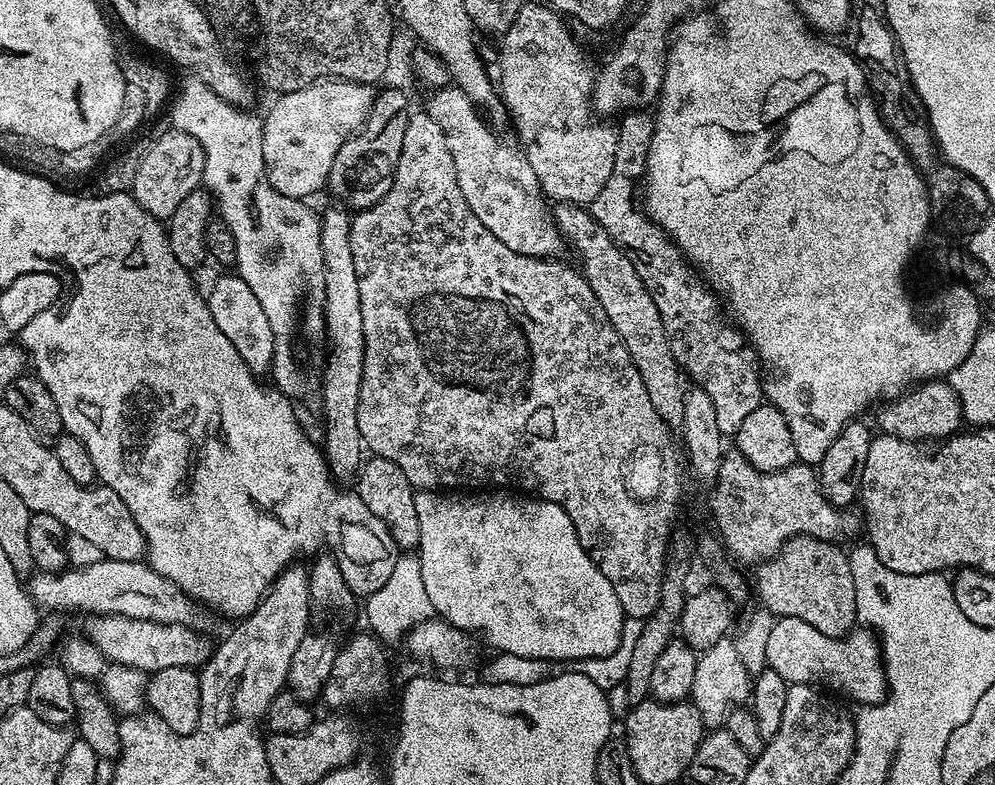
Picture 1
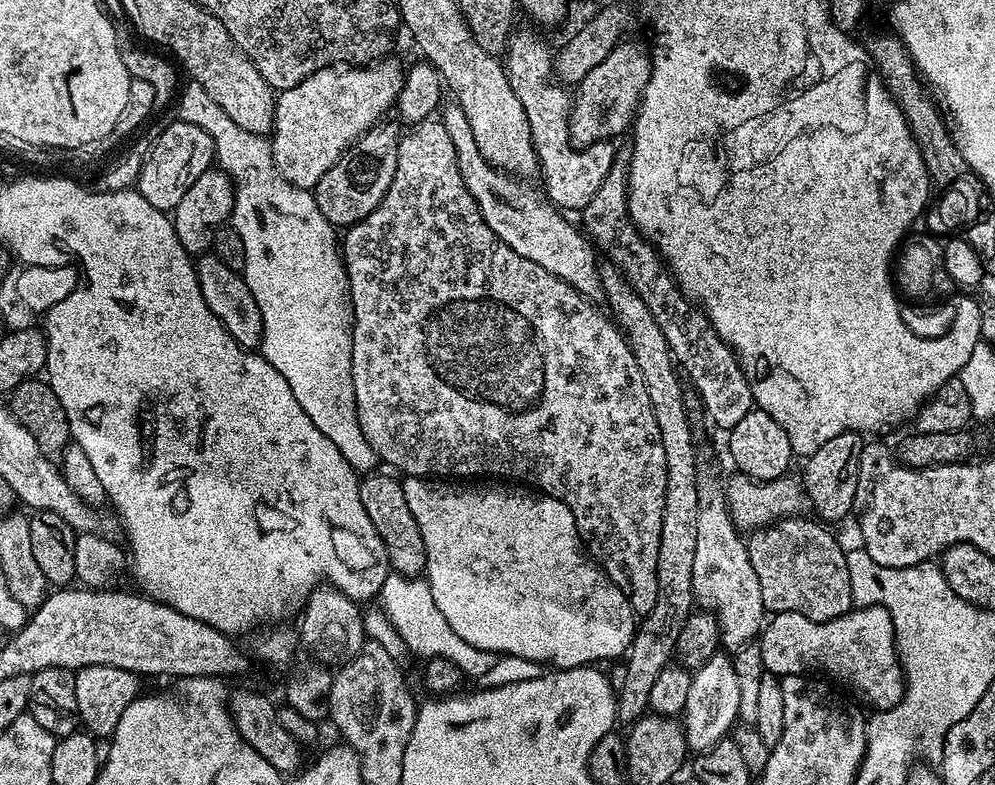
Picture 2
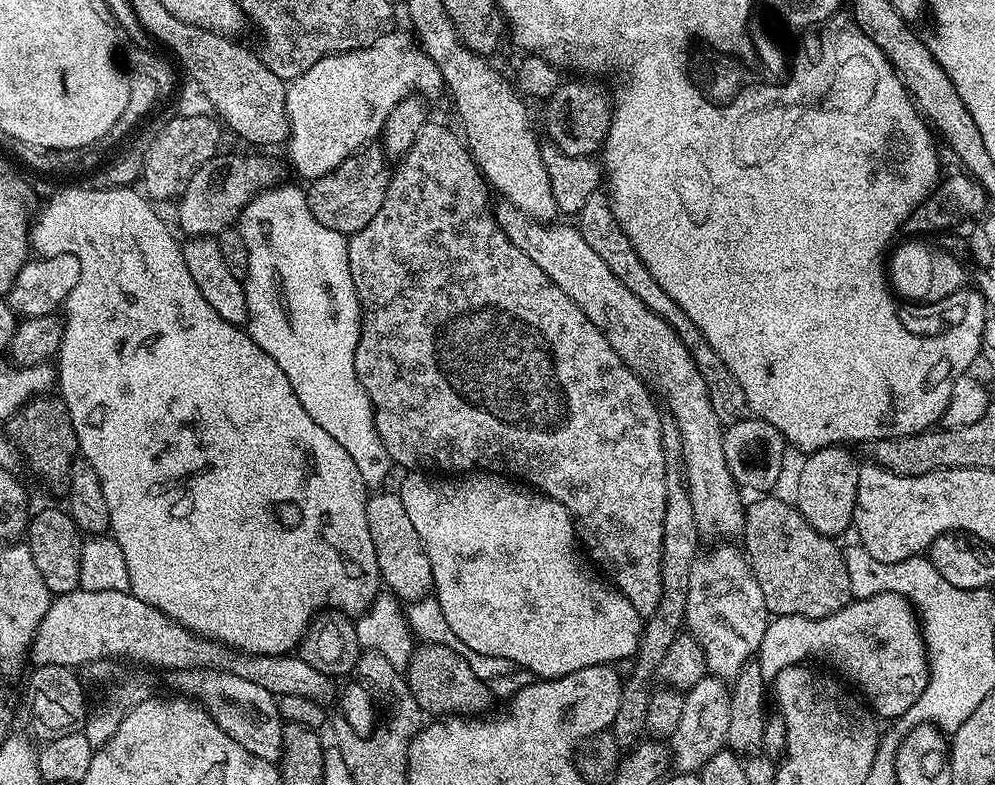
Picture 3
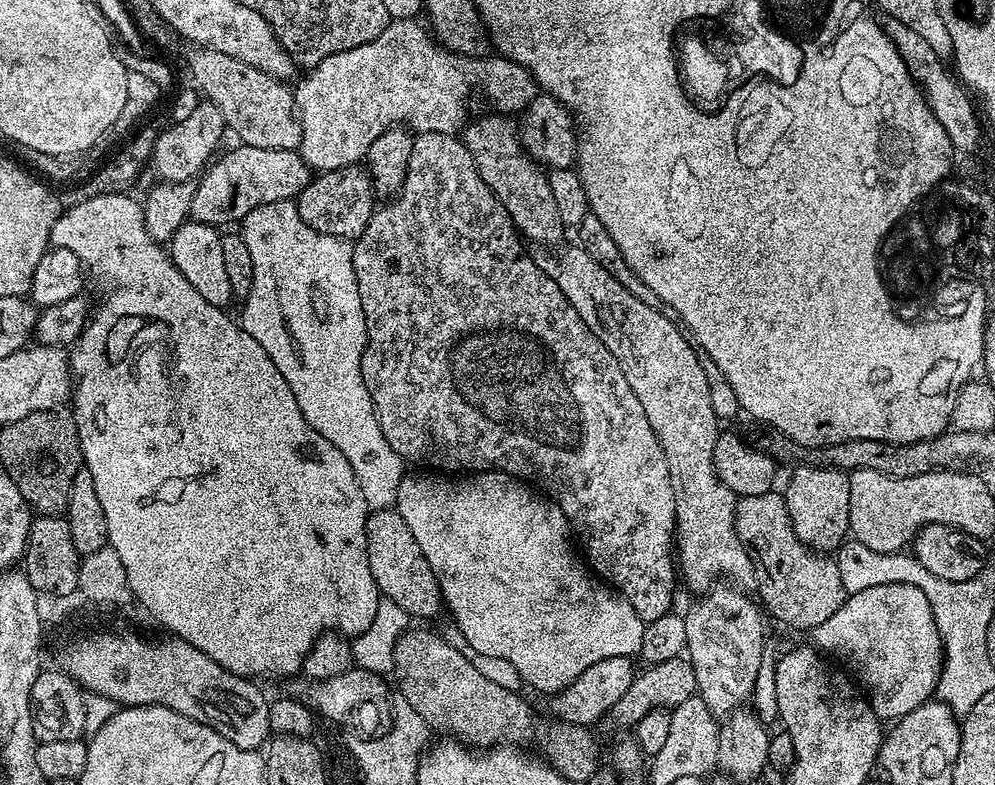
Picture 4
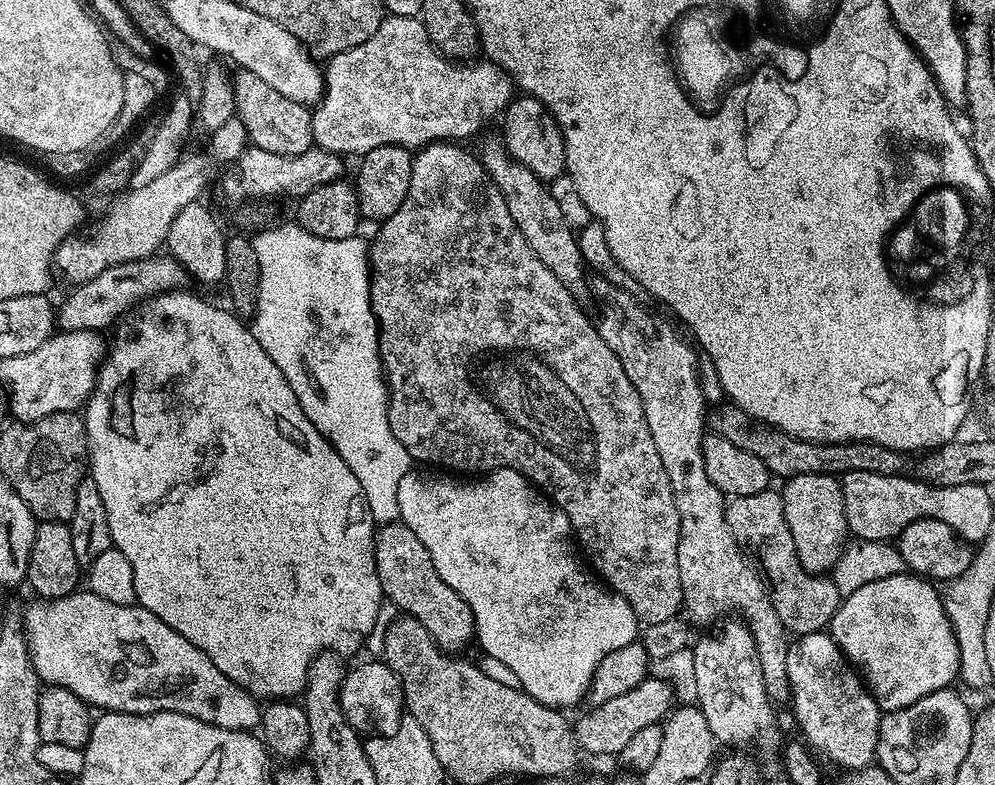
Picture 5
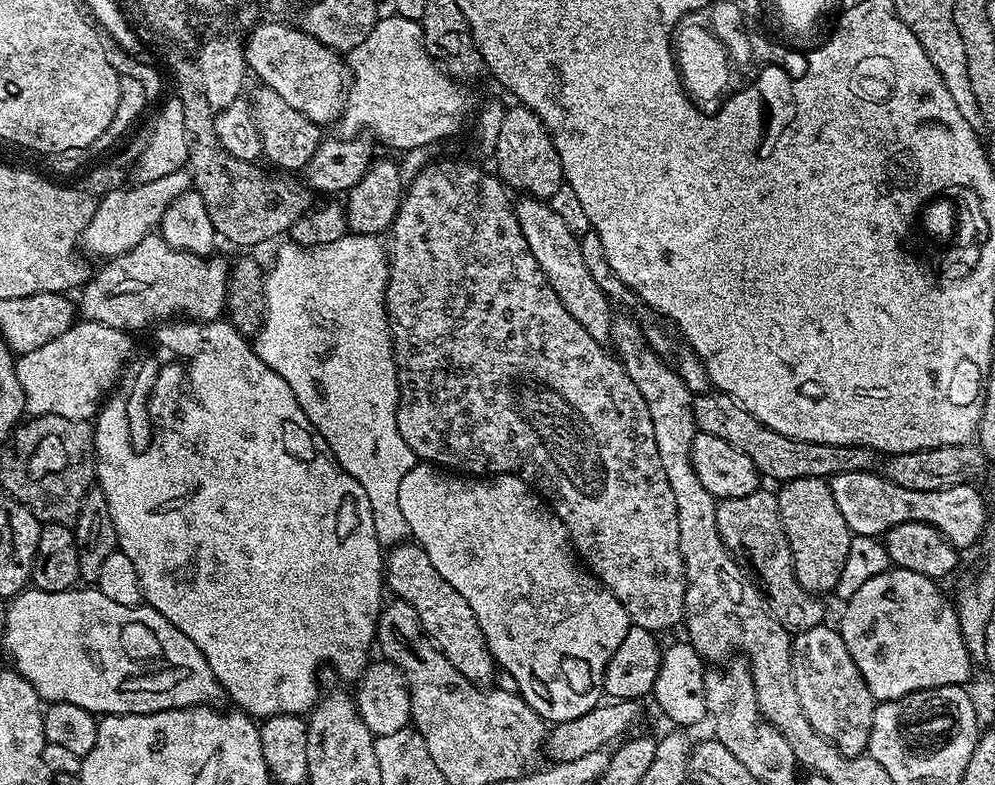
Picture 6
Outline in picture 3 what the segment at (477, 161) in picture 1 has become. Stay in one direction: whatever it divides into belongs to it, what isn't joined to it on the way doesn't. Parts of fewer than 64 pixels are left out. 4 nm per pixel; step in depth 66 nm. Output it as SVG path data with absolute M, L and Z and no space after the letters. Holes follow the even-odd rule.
M503 202L497 203L494 211L498 226L506 234L506 238L510 238L510 242L514 242L514 246L518 246L518 250L522 250L522 254L526 254L530 262L536 263L542 269L542 274L550 277L554 286L558 286L562 294L569 296L578 306L578 310L582 310L582 314L586 314L586 318L590 318L590 322L594 322L594 326L604 332L610 346L614 346L618 358L622 358L628 368L664 395L664 400L668 403L667 415L682 434L684 485L690 494L690 506L694 506L694 522L701 537L720 536L716 538L724 542L739 537L744 531L746 504L745 501L740 501L741 489L726 466L725 425L720 423L718 414L714 414L714 406L710 406L710 394L706 390L706 380L702 378L702 372L698 370L690 350L686 350L676 331L665 320L658 318L658 314L650 311L642 301L634 298L634 294L630 294L630 290L626 290L626 286L622 286L622 282L618 282L618 278L614 278L614 274L606 270L606 262L602 262L602 258L598 258L596 251L586 243L586 238L582 238L579 227L572 225L571 228L568 224L560 224L561 222L539 224L537 220L522 214L522 210L518 210L513 204Z

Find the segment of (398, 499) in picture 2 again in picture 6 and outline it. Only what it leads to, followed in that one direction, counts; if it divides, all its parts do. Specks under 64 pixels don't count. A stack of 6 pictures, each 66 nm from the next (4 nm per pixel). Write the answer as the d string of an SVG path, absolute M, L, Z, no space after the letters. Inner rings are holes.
M415 542L397 544L386 556L386 588L393 597L404 600L418 614L424 627L424 633L432 639L438 651L444 655L466 678L484 686L497 675L498 665L488 649L486 638L482 634L482 626L478 626L478 618L474 610L470 610L470 602L434 570L434 562Z

